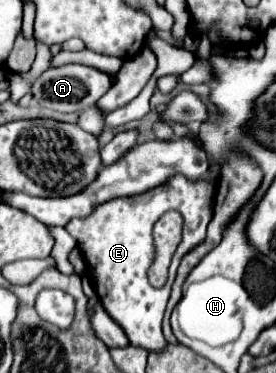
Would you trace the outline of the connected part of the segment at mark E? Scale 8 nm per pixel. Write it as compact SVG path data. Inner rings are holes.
M173 175L173 179L167 179L167 183L163 183L161 187L155 187L155 189L143 193L143 195L123 197L123 199L113 199L113 201L107 201L107 203L103 203L103 205L97 205L95 211L93 211L93 215L89 215L89 217L85 217L85 219L73 219L73 221L65 227L65 229L67 229L67 231L77 239L77 247L83 251L83 255L85 255L85 259L87 259L87 263L89 263L87 273L89 273L89 277L95 281L95 291L97 291L97 295L99 295L99 299L101 299L101 305L105 307L105 311L109 311L109 315L113 315L113 321L115 321L117 325L121 325L121 329L125 331L125 335L129 335L129 345L133 345L133 347L141 347L141 349L145 349L147 353L161 353L161 351L167 347L167 339L163 337L163 331L161 331L161 321L163 321L165 305L167 305L167 299L169 299L169 293L171 293L169 285L173 283L173 273L175 273L175 269L179 267L181 257L187 255L187 251L191 251L193 247L197 247L197 243L203 243L203 239L205 239L205 231L207 231L207 225L209 225L209 221L211 221L211 217L213 217L213 199L215 199L215 185L213 185L213 183L209 183L209 181L205 181L205 179L191 181L191 179L185 179L183 175ZM169 209L179 211L179 213L183 215L183 219L185 219L185 225L183 225L183 241L181 241L181 245L179 245L179 249L177 249L177 253L175 253L175 257L173 257L173 265L171 265L171 271L173 271L173 273L171 273L171 277L169 277L169 281L167 281L167 287L163 287L163 289L153 289L151 283L149 283L149 279L147 279L147 271L149 271L149 267L151 267L151 263L153 263L153 259L155 259L153 225L157 223L157 217L161 217L161 215L163 215L165 211L169 211Z

